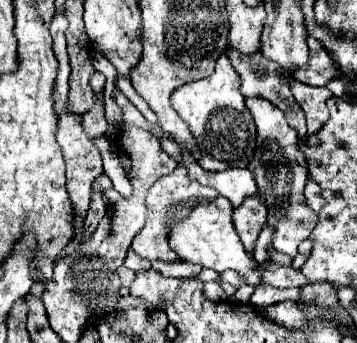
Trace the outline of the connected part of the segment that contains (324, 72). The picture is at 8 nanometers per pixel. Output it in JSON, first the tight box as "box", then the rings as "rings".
{"box":[293,37,337,87],"rings":[[[309,37],[307,45],[309,45],[309,51],[311,51],[309,61],[307,61],[307,65],[301,65],[301,67],[293,69],[293,77],[297,77],[297,81],[301,81],[301,83],[321,87],[335,77],[337,65],[331,61],[327,51],[321,49],[319,41]]]}

